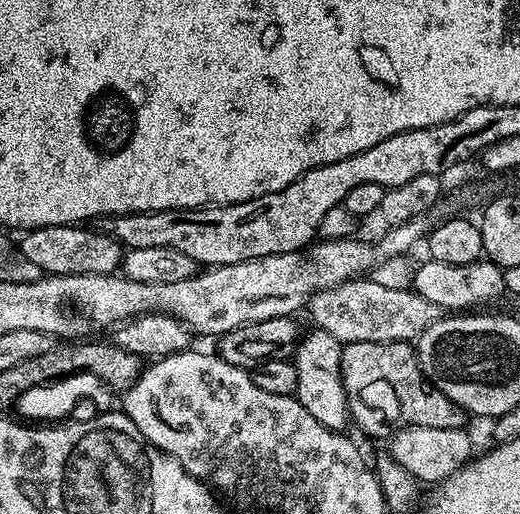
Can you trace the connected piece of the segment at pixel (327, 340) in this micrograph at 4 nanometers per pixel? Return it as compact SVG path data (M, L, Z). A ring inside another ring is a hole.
M311 329L305 337L301 337L295 347L294 366L297 370L296 389L294 395L300 405L304 406L314 418L332 431L345 431L350 424L346 407L347 396L343 380L340 377L341 354L343 345L328 331Z

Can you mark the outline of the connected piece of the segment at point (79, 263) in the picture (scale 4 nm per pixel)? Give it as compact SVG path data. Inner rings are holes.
M59 224L58 226L46 226L45 228L30 228L19 237L18 243L22 254L34 266L38 266L41 273L50 276L72 276L75 272L93 272L99 276L106 276L117 271L120 264L120 252L122 245L115 236L104 232L91 232L91 227L77 226L74 224Z

